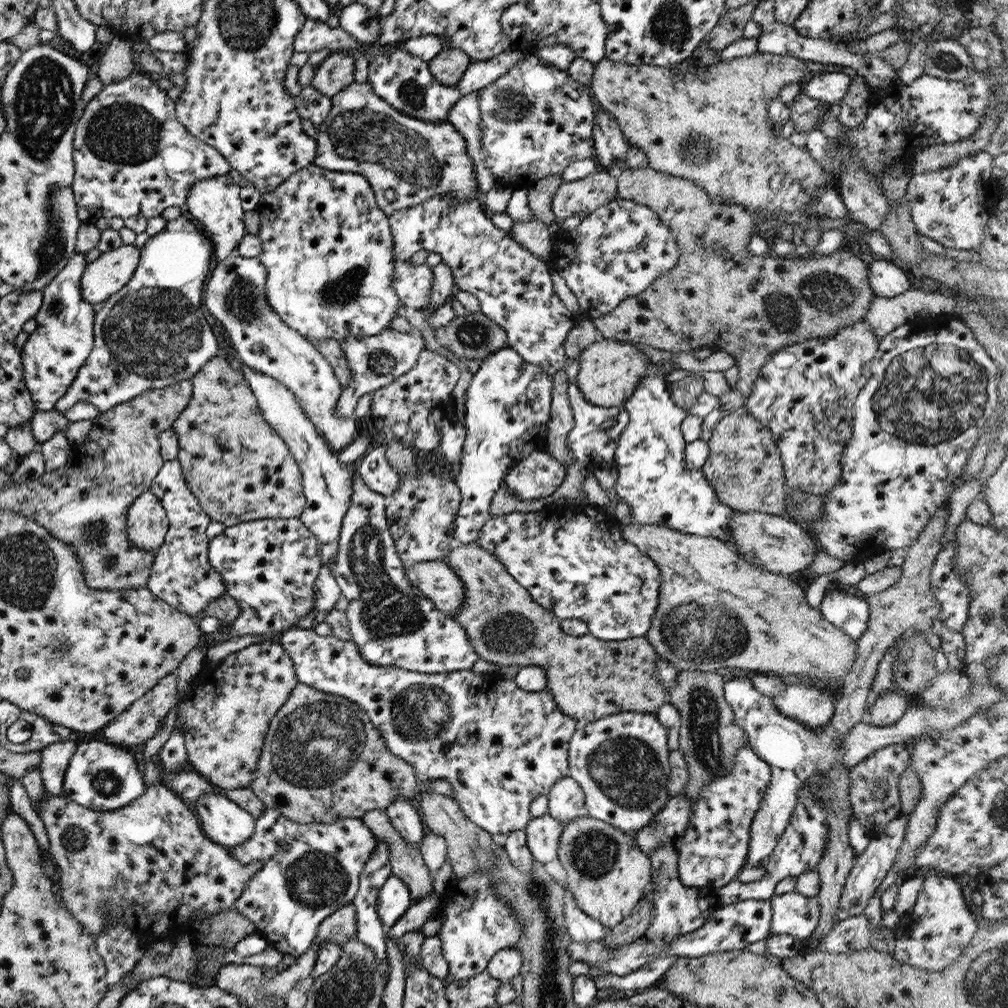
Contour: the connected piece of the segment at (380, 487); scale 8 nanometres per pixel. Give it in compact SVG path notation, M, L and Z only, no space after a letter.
M384 444L373 446L366 455L356 463L356 472L367 488L375 494L389 498L398 487L397 474L384 457Z

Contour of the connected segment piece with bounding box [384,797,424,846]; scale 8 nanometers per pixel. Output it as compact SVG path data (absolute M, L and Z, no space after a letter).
M397 797L384 809L393 828L408 842L419 846L423 838L423 826L418 819L417 809L411 806L411 801Z

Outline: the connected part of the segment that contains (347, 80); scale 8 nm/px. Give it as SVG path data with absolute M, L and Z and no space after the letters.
M333 52L315 66L310 86L325 97L333 97L337 92L354 82L353 69L356 52Z

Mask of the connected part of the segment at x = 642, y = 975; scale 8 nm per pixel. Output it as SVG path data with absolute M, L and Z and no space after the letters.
M670 954L660 956L623 977L608 973L603 978L593 980L595 989L597 991L599 989L612 989L615 992L625 991L627 993L629 991L630 994L637 989L652 987L663 979L665 972L676 958L677 956L671 956Z

